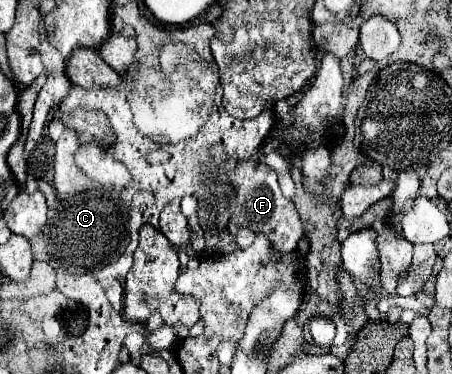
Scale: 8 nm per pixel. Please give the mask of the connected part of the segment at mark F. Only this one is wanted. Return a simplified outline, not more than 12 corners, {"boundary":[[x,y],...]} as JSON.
{"boundary":[[249,159],[235,167],[231,217],[295,251],[303,223],[277,173]]}

